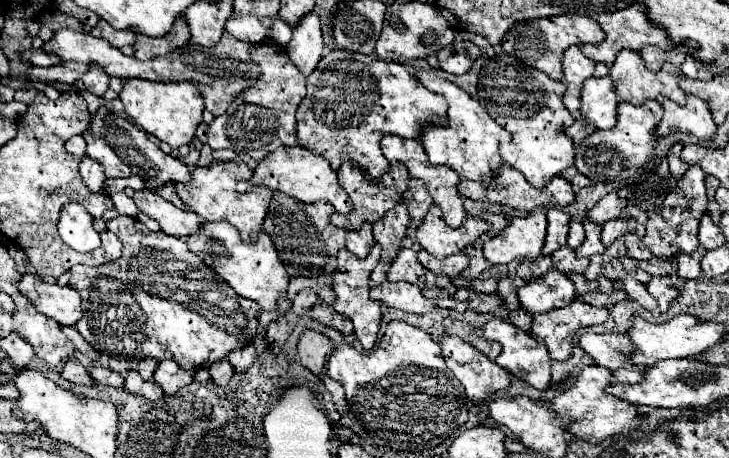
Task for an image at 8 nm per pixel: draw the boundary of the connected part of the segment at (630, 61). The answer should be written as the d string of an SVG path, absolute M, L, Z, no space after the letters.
M620 52L620 56L616 58L614 66L610 68L610 74L612 74L612 80L616 84L616 94L620 96L622 102L632 102L634 106L640 106L644 104L646 100L656 100L656 98L670 98L674 100L678 106L684 106L686 104L686 94L684 90L680 88L678 84L678 78L682 76L680 68L674 66L674 64L664 64L664 68L660 72L652 72L644 66L642 58L636 54L636 52Z

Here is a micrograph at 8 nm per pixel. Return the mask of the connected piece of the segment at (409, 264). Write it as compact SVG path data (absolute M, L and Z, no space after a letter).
M410 248L400 250L398 258L394 260L394 264L388 272L388 280L390 282L410 282L410 284L416 284L422 290L438 286L438 288L444 288L448 292L448 296L456 294L456 286L452 284L452 280L446 278L446 276L438 276L438 274L428 272L416 260L416 250L410 250Z

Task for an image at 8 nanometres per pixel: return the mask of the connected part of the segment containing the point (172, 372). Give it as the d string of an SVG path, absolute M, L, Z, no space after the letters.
M162 360L158 366L156 366L156 372L154 372L154 378L152 378L156 384L162 386L164 390L164 396L172 396L176 390L180 390L182 386L186 384L192 384L194 380L194 374L192 372L184 372L176 362L172 360Z

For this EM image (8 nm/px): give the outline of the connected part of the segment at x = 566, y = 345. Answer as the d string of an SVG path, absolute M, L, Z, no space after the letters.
M574 300L556 312L534 316L532 334L546 344L552 360L564 362L572 356L574 336L578 330L594 324L604 324L608 314L610 312L606 308L596 308L582 300Z

